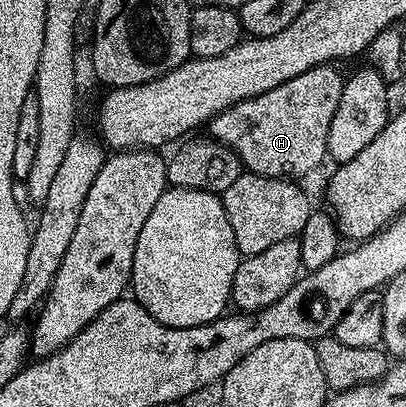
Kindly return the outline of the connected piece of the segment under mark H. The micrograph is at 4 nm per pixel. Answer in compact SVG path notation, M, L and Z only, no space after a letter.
M321 64L312 70L304 70L304 74L296 74L296 78L292 78L288 82L284 82L280 86L268 90L264 94L256 94L256 98L248 98L236 106L224 110L219 116L216 116L213 120L209 121L209 135L220 143L227 144L229 148L242 159L242 167L245 171L255 172L257 176L276 176L279 178L290 178L296 172L303 172L306 177L309 177L311 173L313 173L313 168L320 167L322 160L325 161L327 159L326 147L328 146L328 126L332 126L332 114L336 114L336 106L340 106L340 94L342 93L342 85L344 83L343 73L338 73L336 69L337 67L329 64Z

